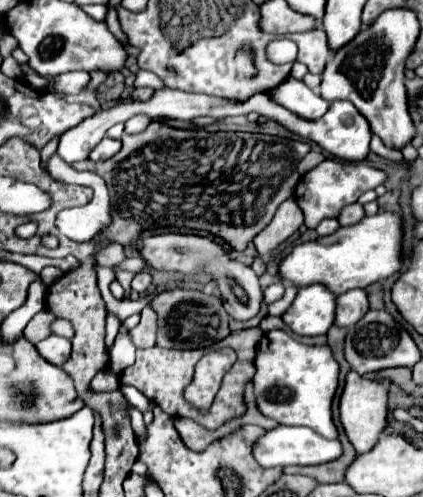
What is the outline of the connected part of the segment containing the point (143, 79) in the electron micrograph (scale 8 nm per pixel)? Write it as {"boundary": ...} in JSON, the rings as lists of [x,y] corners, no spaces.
{"boundary":[[[139,70],[137,78],[135,78],[135,86],[137,86],[137,88],[139,88],[139,86],[151,86],[151,88],[155,88],[155,90],[165,88],[165,84],[159,82],[159,78],[157,78],[153,72],[145,72],[145,70]]]}

